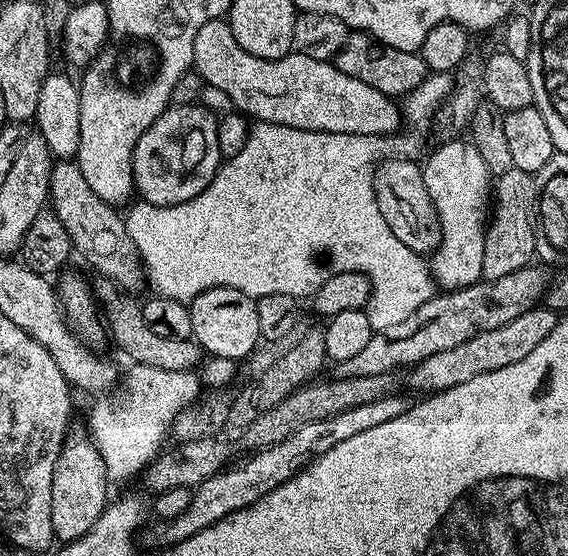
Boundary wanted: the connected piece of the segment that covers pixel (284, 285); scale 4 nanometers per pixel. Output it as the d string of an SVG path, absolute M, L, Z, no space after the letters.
M254 121L249 126L249 135L245 137L243 148L239 148L239 152L233 158L222 161L217 168L217 174L211 180L211 184L207 184L207 188L203 188L203 192L199 192L199 196L186 202L176 202L174 206L152 206L150 202L143 201L138 201L137 206L130 205L128 207L128 209L130 208L129 214L124 215L125 227L131 236L133 247L137 249L137 255L141 258L147 286L149 282L150 288L153 289L150 291L154 295L179 300L186 304L192 302L195 296L199 296L199 292L216 286L235 288L255 300L276 294L304 300L304 298L308 299L312 296L324 282L331 280L331 276L335 276L339 272L359 272L363 276L367 276L370 284L369 303L366 304L364 312L367 320L371 320L373 331L393 332L404 327L406 325L404 322L416 310L424 311L430 300L434 298L435 274L432 269L429 271L429 266L425 263L428 261L422 255L411 252L411 248L407 248L407 244L401 243L396 238L395 232L391 232L391 228L387 228L387 220L383 220L383 212L379 212L379 204L373 187L374 167L369 166L368 156L359 147L345 146L345 142L347 142L347 138L343 134L300 130L299 128L276 126L270 122Z

